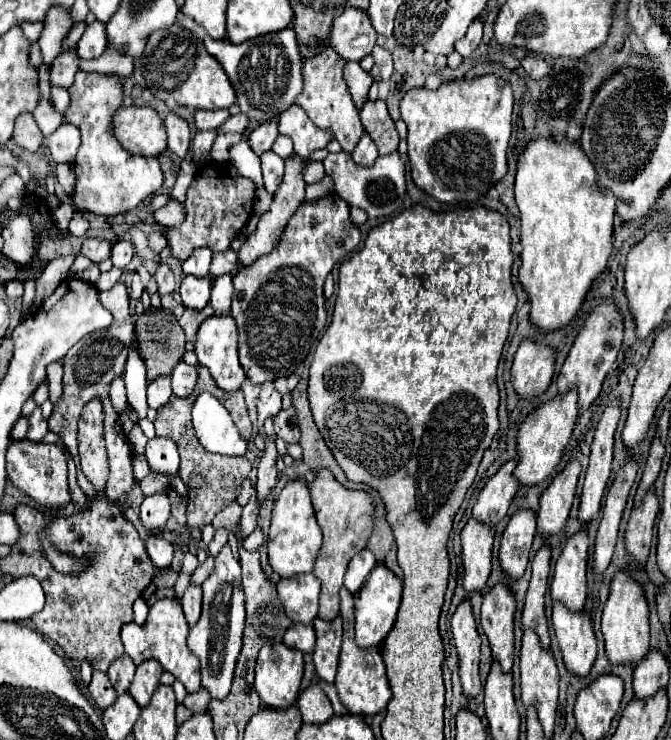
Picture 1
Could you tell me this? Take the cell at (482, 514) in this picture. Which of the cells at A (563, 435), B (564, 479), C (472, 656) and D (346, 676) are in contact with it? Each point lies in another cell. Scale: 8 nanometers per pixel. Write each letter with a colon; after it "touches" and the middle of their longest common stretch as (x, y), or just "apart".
A: touches (513, 471)
B: apart
C: apart
D: apart

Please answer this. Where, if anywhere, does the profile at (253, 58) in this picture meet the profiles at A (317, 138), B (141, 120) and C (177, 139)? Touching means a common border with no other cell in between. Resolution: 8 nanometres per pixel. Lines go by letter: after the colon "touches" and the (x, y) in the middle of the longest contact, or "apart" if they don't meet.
A: touches (288, 108)
B: apart
C: apart

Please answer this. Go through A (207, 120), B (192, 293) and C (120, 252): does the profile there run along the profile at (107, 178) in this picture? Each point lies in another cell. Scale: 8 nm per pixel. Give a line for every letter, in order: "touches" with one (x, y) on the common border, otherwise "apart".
A: apart
B: apart
C: apart

